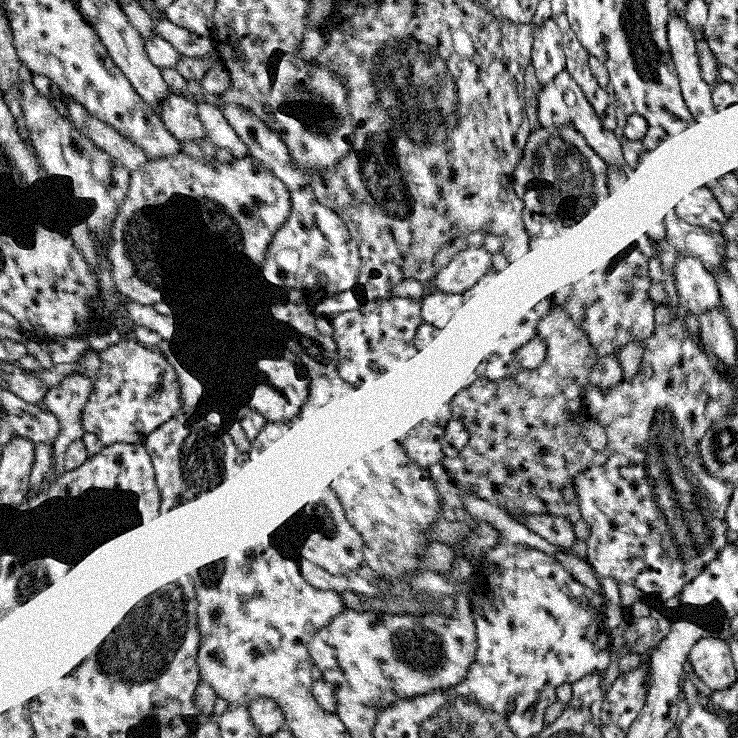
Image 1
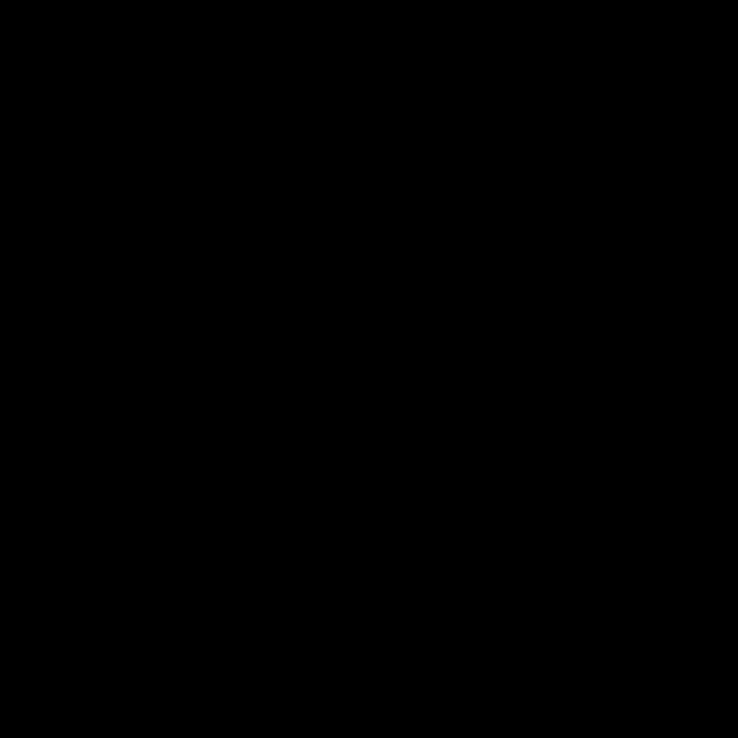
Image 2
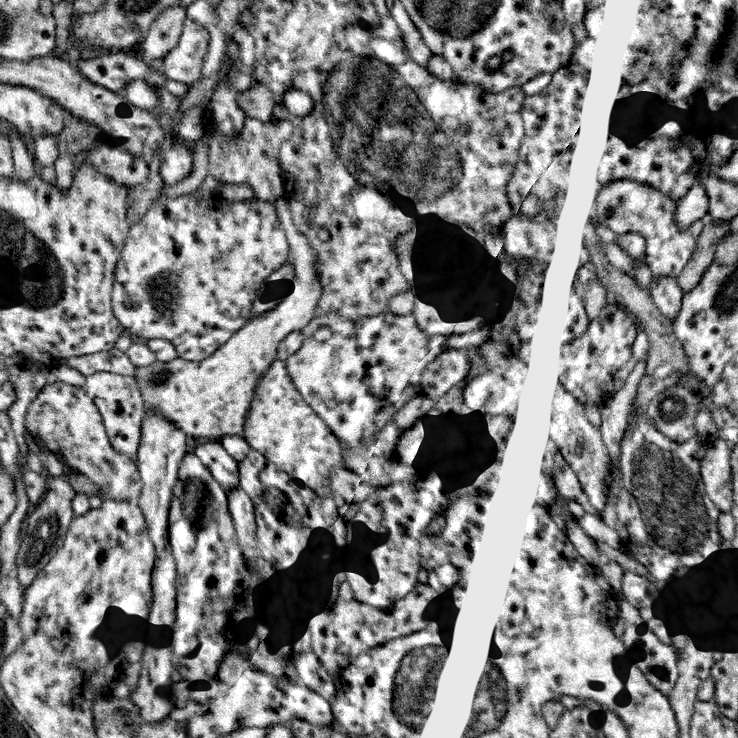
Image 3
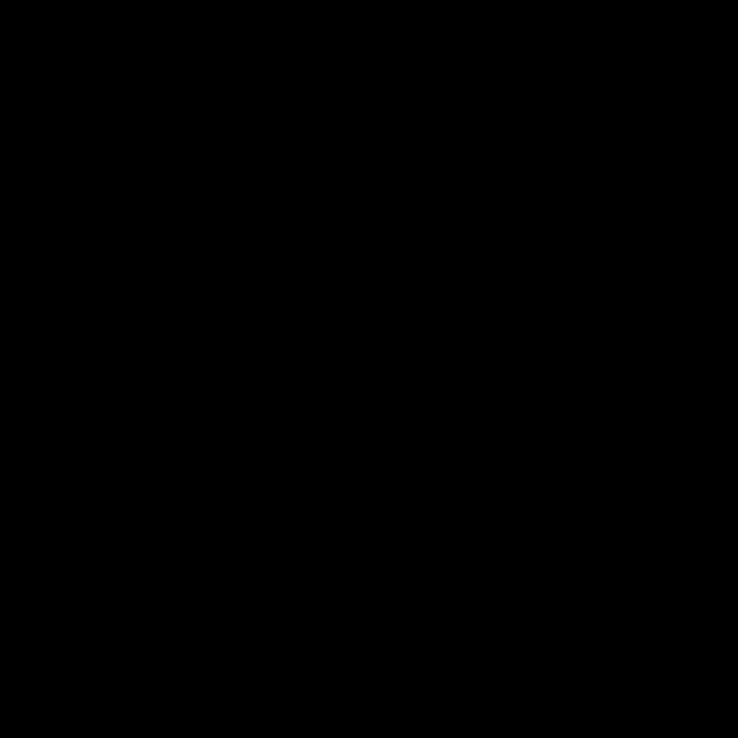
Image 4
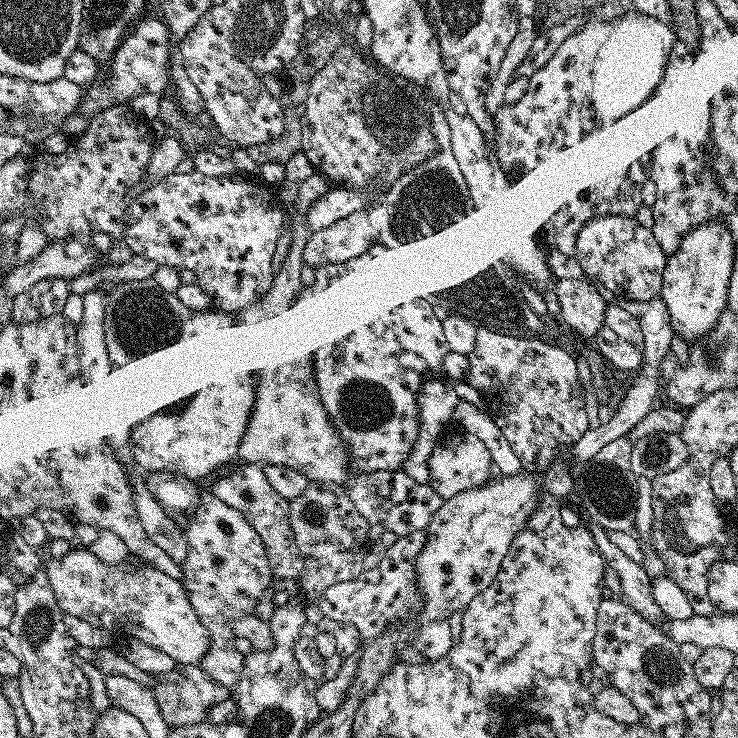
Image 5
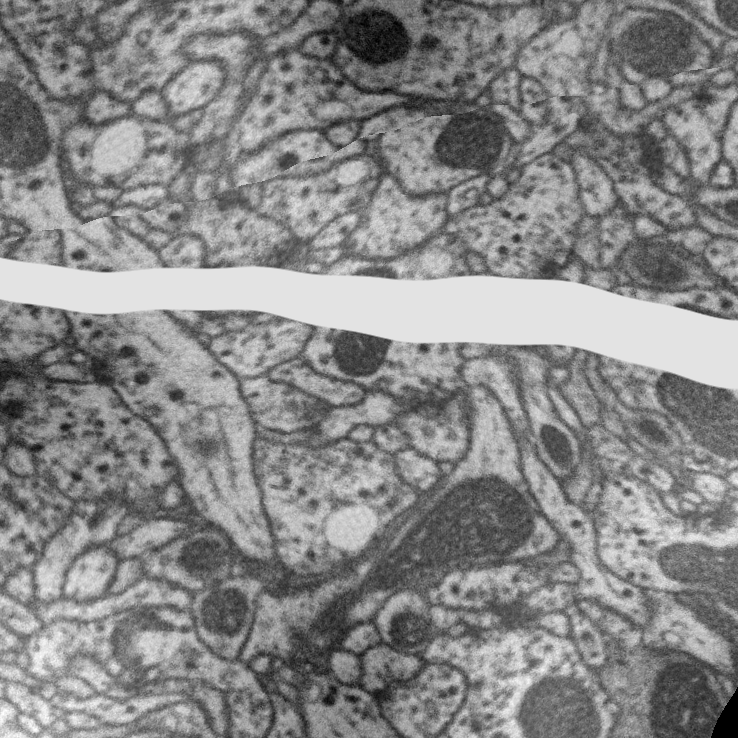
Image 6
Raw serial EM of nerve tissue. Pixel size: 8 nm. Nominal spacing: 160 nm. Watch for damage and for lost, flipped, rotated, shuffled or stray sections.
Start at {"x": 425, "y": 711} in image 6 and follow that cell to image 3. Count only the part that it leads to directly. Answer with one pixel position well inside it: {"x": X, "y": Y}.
{"x": 630, "y": 208}

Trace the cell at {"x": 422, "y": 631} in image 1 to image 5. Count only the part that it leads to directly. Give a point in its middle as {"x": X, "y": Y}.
{"x": 433, "y": 641}

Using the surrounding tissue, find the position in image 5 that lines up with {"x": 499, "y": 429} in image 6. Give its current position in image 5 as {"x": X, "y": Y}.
{"x": 360, "y": 221}

